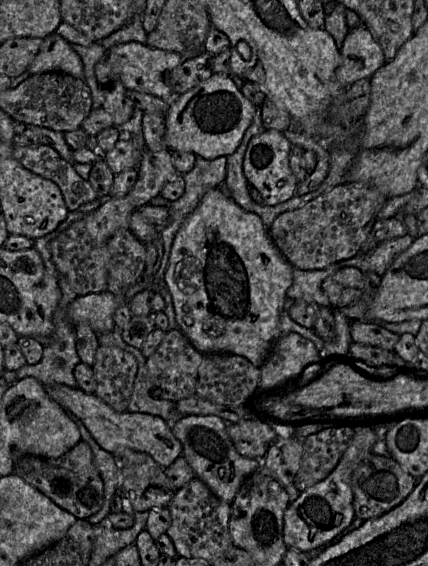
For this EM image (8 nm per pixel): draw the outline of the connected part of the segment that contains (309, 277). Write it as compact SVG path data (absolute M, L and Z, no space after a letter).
M334 263L329 268L319 270L301 270L293 266L293 283L286 295L292 300L304 299L319 306L330 306L330 300L321 286L323 281L337 270L338 266Z

